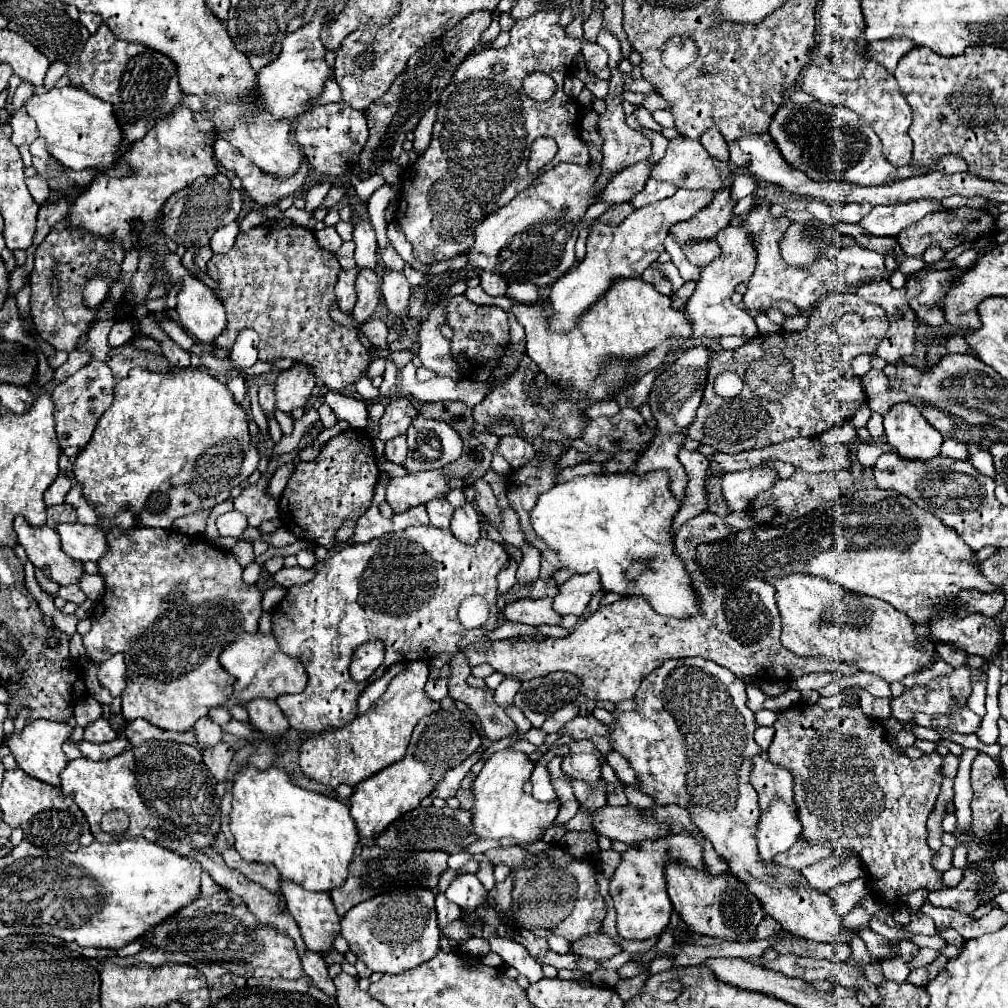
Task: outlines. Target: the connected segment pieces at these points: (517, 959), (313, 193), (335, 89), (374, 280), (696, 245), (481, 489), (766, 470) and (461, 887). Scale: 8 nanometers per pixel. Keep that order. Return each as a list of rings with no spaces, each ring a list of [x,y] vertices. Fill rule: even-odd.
[[[493,937],[493,939],[489,939],[489,945],[491,945],[493,953],[497,953],[507,965],[515,967],[531,983],[537,983],[537,981],[541,981],[545,977],[541,963],[537,963],[521,943],[511,941],[511,939]]]
[[[319,183],[319,185],[315,185],[309,193],[307,193],[307,197],[305,197],[305,211],[309,211],[309,213],[313,213],[321,203],[323,203],[323,199],[325,199],[325,195],[327,195],[327,191],[331,189],[331,185],[329,183]]]
[[[327,81],[327,89],[325,89],[325,95],[319,97],[319,105],[333,103],[333,101],[341,101],[341,89],[335,81]]]
[[[363,269],[357,279],[357,305],[353,309],[353,319],[357,323],[365,323],[373,317],[379,303],[379,277],[375,277],[369,269]]]
[[[701,239],[683,245],[683,253],[695,267],[705,267],[711,259],[719,255],[719,245],[715,243],[715,239]]]
[[[481,477],[481,479],[477,479],[477,481],[473,483],[473,489],[475,489],[475,503],[477,503],[479,511],[485,513],[485,515],[489,517],[491,525],[499,529],[499,523],[501,523],[501,511],[499,511],[499,507],[497,507],[497,497],[493,495],[489,483]]]
[[[763,465],[745,471],[725,473],[721,479],[723,495],[731,507],[731,511],[745,511],[761,491],[767,491],[779,479],[777,469]]]
[[[467,873],[467,875],[461,875],[457,877],[445,891],[445,897],[459,905],[463,911],[475,911],[477,907],[485,905],[487,903],[487,891],[485,887],[481,885],[481,881]]]

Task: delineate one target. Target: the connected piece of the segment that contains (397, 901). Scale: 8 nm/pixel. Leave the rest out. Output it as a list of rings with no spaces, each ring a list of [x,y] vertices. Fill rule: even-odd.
[[[409,889],[403,893],[397,891],[397,895],[377,895],[367,903],[359,903],[341,919],[341,937],[371,971],[397,975],[413,969],[433,959],[439,951],[435,893]]]

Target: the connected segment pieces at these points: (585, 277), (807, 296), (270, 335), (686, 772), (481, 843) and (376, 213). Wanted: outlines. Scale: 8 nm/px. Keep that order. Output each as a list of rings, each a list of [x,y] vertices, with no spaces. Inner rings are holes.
[[[679,189],[673,197],[645,205],[637,209],[633,215],[629,215],[619,227],[609,227],[595,219],[589,239],[587,239],[587,255],[585,259],[573,267],[567,275],[563,275],[551,289],[549,301],[555,309],[555,315],[551,317],[551,331],[569,331],[571,327],[577,327],[577,319],[595,303],[613,283],[617,277],[639,277],[653,261],[659,259],[659,255],[665,251],[663,239],[671,225],[677,221],[691,219],[703,205],[711,201],[711,191],[687,191]]]
[[[765,205],[755,207],[747,219],[745,219],[745,229],[751,235],[755,253],[757,253],[757,267],[751,275],[751,279],[747,281],[747,293],[743,295],[743,305],[751,311],[769,311],[771,305],[775,301],[791,301],[797,309],[807,311],[811,309],[823,295],[829,293],[843,293],[849,291],[851,287],[863,283],[863,281],[871,281],[871,279],[879,279],[885,275],[885,265],[883,265],[883,255],[869,251],[865,247],[859,247],[855,243],[853,237],[841,235],[839,243],[825,247],[823,253],[817,255],[817,259],[809,265],[809,267],[793,267],[787,265],[781,259],[779,253],[779,241],[785,235],[787,227],[793,223],[789,217],[781,217],[781,219],[773,219],[769,209]],[[859,255],[859,261],[855,259]]]
[[[253,227],[247,233],[239,233],[235,245],[225,255],[213,255],[207,263],[207,275],[219,285],[219,295],[227,311],[227,331],[215,341],[217,347],[231,347],[241,329],[251,327],[259,333],[259,361],[275,361],[279,357],[287,357],[291,361],[303,361],[315,369],[317,379],[333,389],[341,391],[347,385],[353,385],[359,375],[363,375],[371,363],[371,353],[363,347],[359,339],[359,331],[355,327],[345,327],[331,319],[329,311],[337,303],[335,301],[335,281],[341,267],[337,257],[319,247],[311,229],[305,227]]]
[[[701,657],[669,659],[659,669],[651,671],[647,679],[641,681],[641,687],[635,693],[635,709],[633,711],[615,709],[613,717],[617,721],[613,731],[605,723],[597,721],[593,715],[577,715],[559,733],[569,735],[573,739],[591,739],[593,735],[607,737],[611,747],[621,757],[625,757],[631,769],[635,771],[635,777],[639,783],[637,789],[649,795],[657,805],[679,805],[687,809],[691,821],[699,827],[705,839],[711,841],[715,851],[729,863],[731,873],[761,901],[765,913],[779,919],[785,931],[797,937],[803,937],[807,941],[843,943],[843,927],[839,917],[827,915],[827,909],[833,909],[833,903],[827,893],[809,891],[811,887],[795,871],[787,871],[787,869],[777,871],[779,865],[767,867],[759,863],[755,827],[759,823],[761,811],[757,807],[757,793],[749,785],[749,775],[753,767],[753,757],[761,755],[763,751],[753,741],[757,723],[753,717],[753,711],[747,707],[745,683],[739,677],[735,677],[725,667]],[[787,883],[803,885],[803,889],[791,889]]]
[[[479,840],[465,850],[471,854],[484,854],[485,851],[495,848],[497,845],[499,845],[499,841],[496,840]]]
[[[385,184],[377,189],[368,200],[368,213],[376,233],[378,249],[381,251],[387,245],[386,228],[384,212],[390,201],[398,196],[399,190],[396,185]]]

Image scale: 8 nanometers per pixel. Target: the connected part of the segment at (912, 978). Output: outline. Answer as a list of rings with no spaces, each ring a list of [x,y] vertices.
[[[933,961],[933,963],[925,965],[925,967],[913,969],[913,971],[909,973],[907,981],[913,983],[913,985],[923,985],[923,987],[925,987],[925,985],[931,981],[931,977],[935,977],[937,971],[941,971],[941,969],[943,969],[943,967],[939,967],[939,961],[937,961],[937,965],[935,965],[935,961]]]

